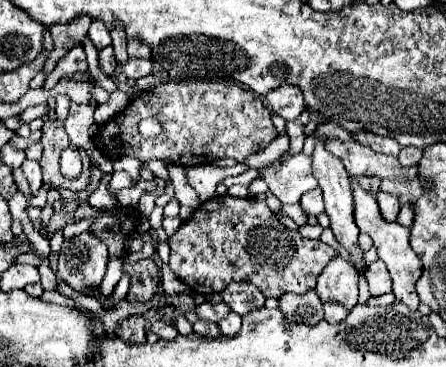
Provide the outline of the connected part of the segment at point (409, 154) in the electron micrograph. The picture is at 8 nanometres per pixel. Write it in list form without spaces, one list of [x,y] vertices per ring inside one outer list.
[[[405,146],[405,148],[401,150],[401,154],[399,154],[399,164],[405,166],[405,168],[415,166],[415,164],[419,164],[421,156],[423,156],[423,150],[413,148],[413,146]]]

